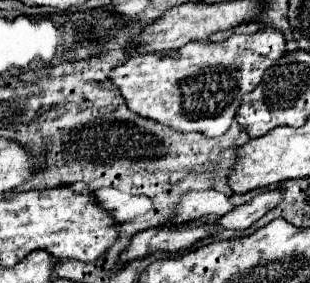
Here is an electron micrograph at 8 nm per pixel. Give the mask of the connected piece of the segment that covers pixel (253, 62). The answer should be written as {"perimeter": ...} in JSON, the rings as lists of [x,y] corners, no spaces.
{"perimeter":[[[265,28],[253,34],[233,34],[221,42],[189,42],[171,52],[133,56],[109,72],[109,80],[125,98],[129,110],[157,120],[179,132],[203,132],[221,136],[229,130],[241,106],[241,98],[255,90],[263,72],[285,52],[279,30]]]}

